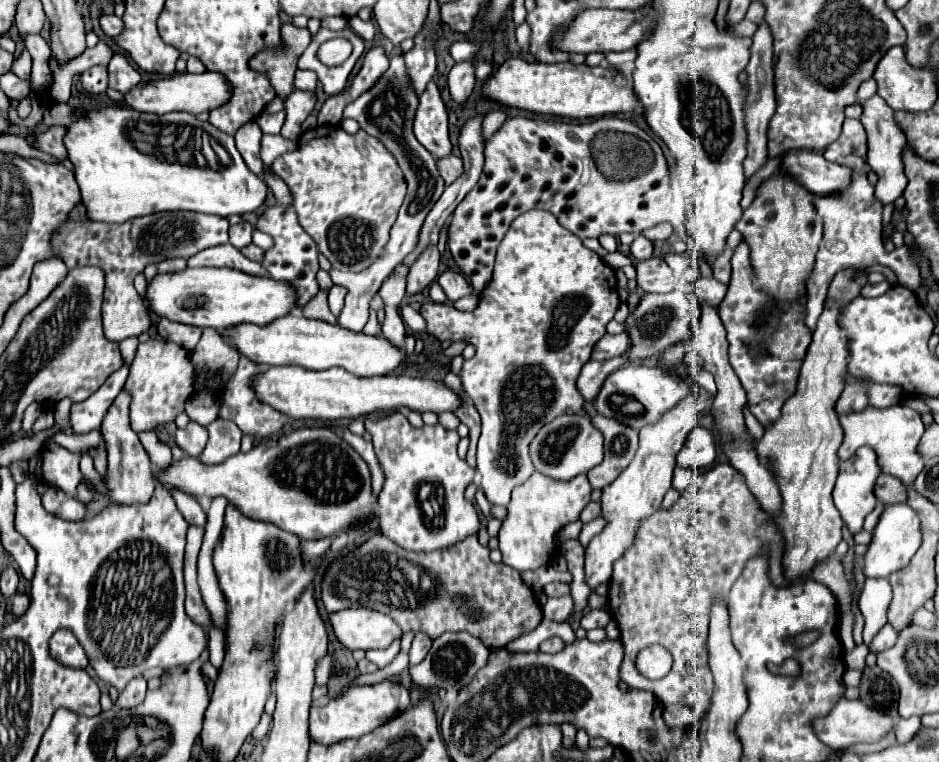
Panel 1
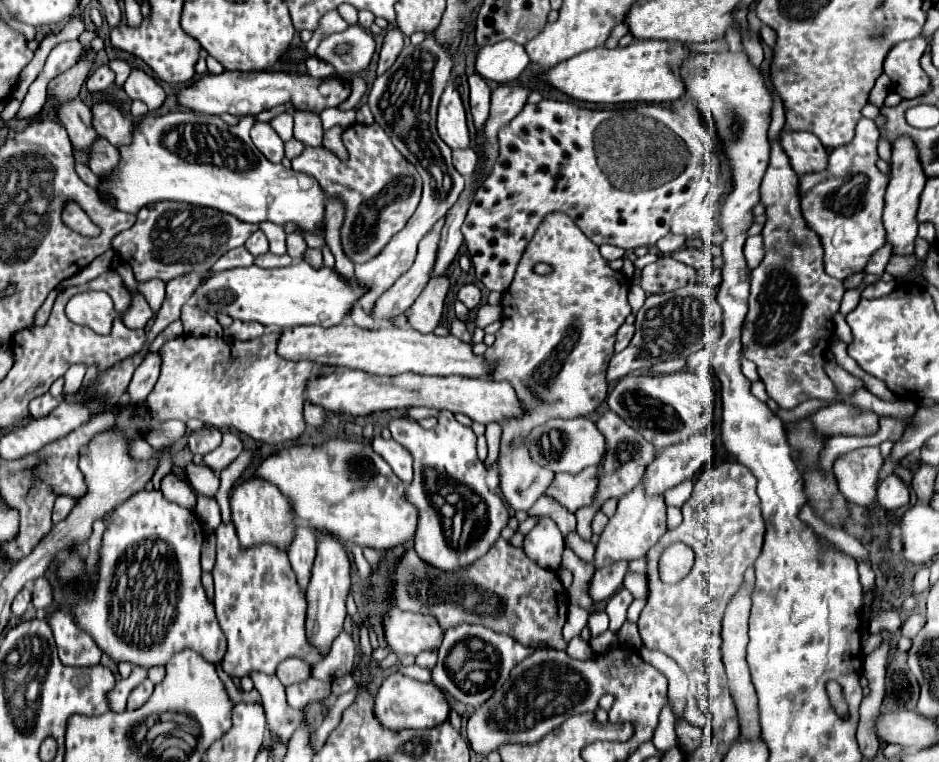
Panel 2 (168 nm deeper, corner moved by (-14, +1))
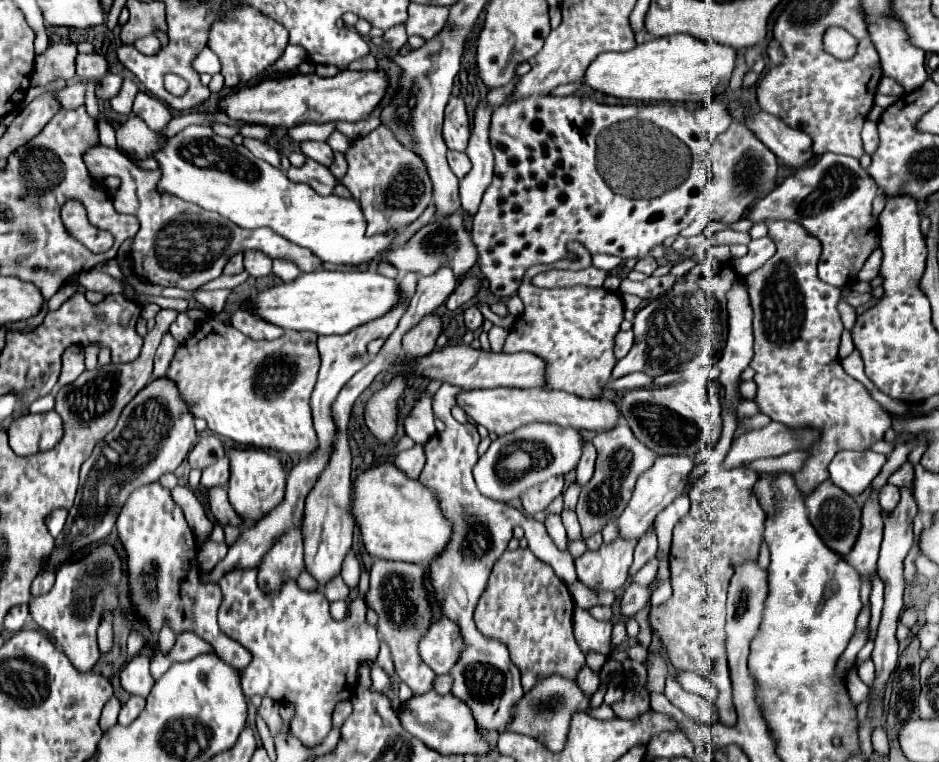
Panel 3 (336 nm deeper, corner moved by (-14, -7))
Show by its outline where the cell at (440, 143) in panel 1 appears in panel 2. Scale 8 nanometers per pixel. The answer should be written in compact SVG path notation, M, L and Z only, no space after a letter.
M450 82L442 94L438 108L438 134L452 148L468 148L470 136L466 126L466 112L460 100L458 90Z

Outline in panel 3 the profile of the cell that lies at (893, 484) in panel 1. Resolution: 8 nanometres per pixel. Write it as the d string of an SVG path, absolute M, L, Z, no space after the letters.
M886 484L882 490L880 490L880 504L886 512L892 512L898 504L898 496L900 496L900 490L892 484Z

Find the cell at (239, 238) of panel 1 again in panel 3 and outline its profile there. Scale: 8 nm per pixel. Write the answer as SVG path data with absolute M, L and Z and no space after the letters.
M244 252L244 268L252 276L268 276L272 272L272 260L270 256L264 256L264 252Z

